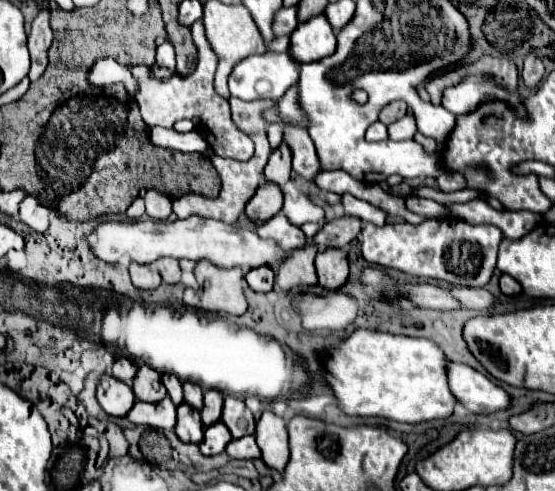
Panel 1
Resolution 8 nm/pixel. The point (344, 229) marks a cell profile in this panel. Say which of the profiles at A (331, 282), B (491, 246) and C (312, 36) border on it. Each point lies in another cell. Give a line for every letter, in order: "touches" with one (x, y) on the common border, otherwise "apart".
A: touches (330, 248)
B: touches (359, 231)
C: apart

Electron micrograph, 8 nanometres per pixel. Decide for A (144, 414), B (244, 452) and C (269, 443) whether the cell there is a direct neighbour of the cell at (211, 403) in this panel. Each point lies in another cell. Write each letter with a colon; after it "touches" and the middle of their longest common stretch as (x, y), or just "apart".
A: apart
B: apart
C: apart

